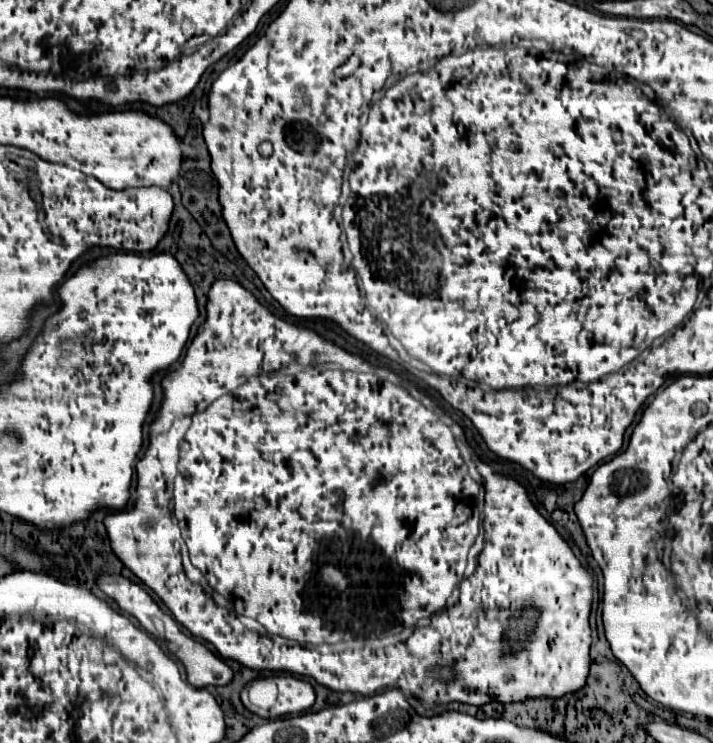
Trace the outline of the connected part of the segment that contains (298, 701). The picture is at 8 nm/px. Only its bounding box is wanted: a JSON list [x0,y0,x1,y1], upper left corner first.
[241,675,315,719]

